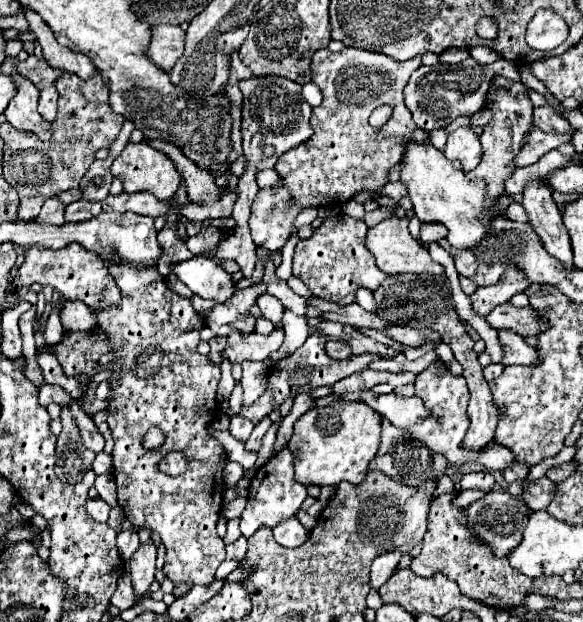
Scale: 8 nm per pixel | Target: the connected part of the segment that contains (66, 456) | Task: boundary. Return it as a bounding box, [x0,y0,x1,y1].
[55,404,95,484]

